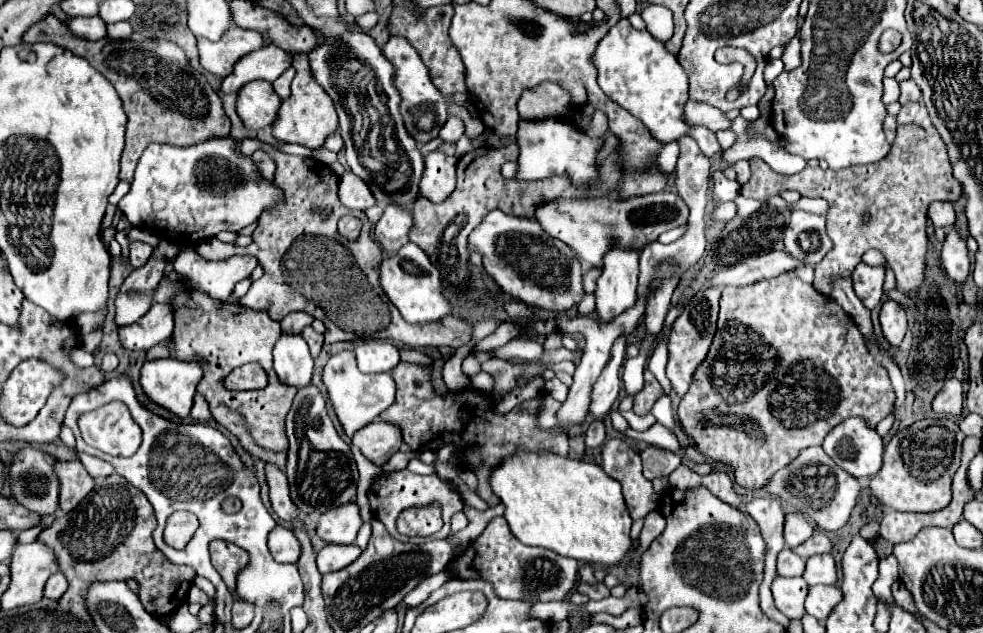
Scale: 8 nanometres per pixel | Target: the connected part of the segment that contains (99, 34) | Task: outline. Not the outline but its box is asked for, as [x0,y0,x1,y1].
[66,17,106,39]

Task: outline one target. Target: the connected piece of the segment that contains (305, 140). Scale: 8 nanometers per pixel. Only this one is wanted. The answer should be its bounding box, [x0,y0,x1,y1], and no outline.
[272,53,338,149]

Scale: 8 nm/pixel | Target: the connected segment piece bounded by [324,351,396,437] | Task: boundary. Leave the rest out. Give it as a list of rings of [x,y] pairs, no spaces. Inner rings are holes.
[[[340,351],[330,357],[328,365],[324,367],[324,385],[332,399],[334,411],[344,427],[344,433],[352,437],[358,429],[372,423],[384,409],[394,403],[394,379],[390,373],[374,373],[366,375],[358,369],[354,351]]]

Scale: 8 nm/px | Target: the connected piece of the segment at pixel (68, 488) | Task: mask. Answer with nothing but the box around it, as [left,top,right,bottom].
[56,461,94,511]

